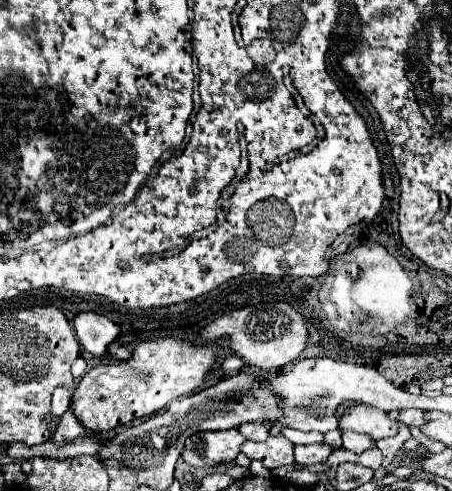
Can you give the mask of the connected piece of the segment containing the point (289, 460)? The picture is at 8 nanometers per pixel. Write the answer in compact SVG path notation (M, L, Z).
M283 434L275 438L267 438L265 442L245 442L241 452L249 460L263 462L265 468L275 470L285 464L293 464L293 442L289 442Z

